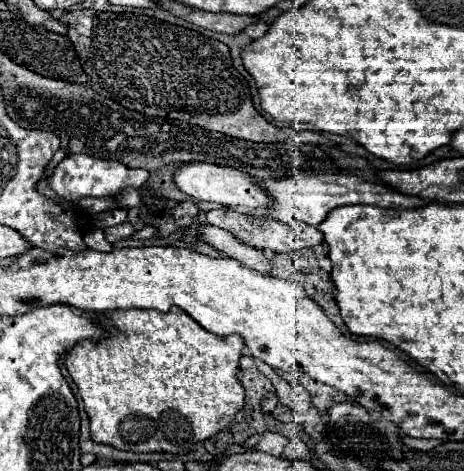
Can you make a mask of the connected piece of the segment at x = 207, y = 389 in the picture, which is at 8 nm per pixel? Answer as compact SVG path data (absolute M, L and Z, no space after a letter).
M178 306L170 308L170 312L156 312L156 310L112 310L106 316L98 316L98 320L104 324L106 336L102 340L82 340L74 348L66 352L64 366L68 368L68 374L72 376L74 384L78 386L78 392L84 400L86 414L90 416L90 434L94 442L114 446L118 450L132 450L132 452L172 452L172 454L186 454L194 448L196 442L202 442L210 438L212 434L224 430L232 420L234 414L244 406L244 388L240 386L240 368L238 360L242 356L244 340L238 334L230 336L216 336L206 332L198 322L194 322L188 314L184 314Z

